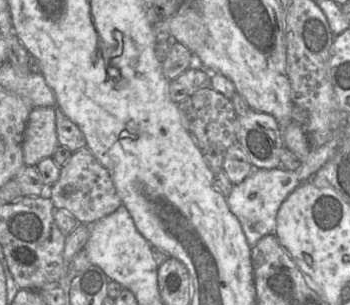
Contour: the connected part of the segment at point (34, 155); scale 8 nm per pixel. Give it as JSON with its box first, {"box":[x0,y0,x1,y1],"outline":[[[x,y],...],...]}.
{"box":[23,107,58,167],"outline":[[[55,107],[33,108],[23,138],[24,165],[36,167],[43,159],[52,158],[58,145]]]}

